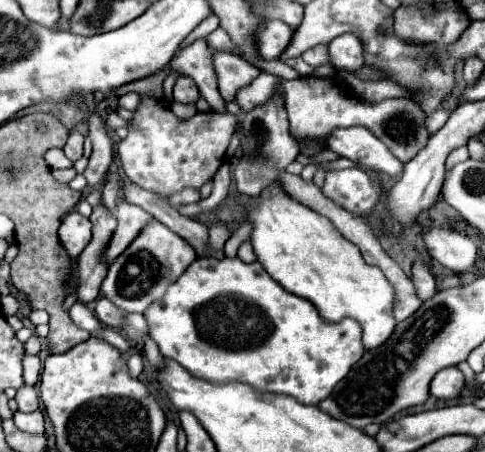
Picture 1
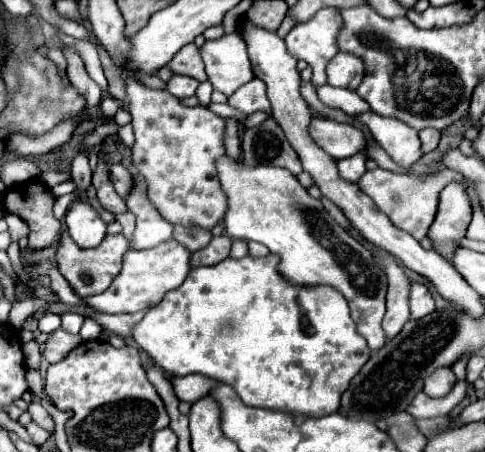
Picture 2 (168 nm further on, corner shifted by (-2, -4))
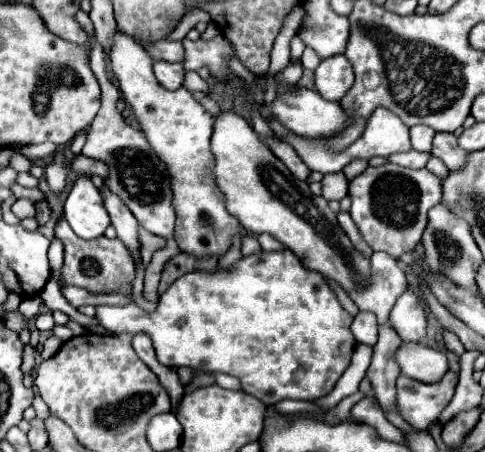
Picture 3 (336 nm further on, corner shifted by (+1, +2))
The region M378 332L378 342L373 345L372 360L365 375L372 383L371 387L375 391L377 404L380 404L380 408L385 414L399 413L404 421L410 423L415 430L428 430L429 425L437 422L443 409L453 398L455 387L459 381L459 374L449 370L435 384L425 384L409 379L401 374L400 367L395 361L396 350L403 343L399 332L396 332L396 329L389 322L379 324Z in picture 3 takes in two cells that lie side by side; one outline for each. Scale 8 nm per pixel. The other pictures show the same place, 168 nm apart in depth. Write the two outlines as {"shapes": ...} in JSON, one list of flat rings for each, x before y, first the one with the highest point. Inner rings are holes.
{"shapes":[[[389,322,379,324,378,332,378,342,373,345,372,360,365,377,372,383,376,402,382,411,385,414,399,413,395,385,401,370,395,361,395,354,403,343,402,338]],[[450,370,435,384,425,384,400,374,395,385,399,415,415,430,428,430,450,403,458,381,459,374]]]}

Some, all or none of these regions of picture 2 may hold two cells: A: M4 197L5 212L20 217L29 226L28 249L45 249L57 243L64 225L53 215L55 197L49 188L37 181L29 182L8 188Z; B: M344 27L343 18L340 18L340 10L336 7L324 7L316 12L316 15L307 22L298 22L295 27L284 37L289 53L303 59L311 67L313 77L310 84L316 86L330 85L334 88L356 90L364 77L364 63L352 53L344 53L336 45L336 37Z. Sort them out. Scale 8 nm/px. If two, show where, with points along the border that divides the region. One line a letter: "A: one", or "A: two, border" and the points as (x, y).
A: one
B: two, border (340, 51), (325, 67), (326, 84)

